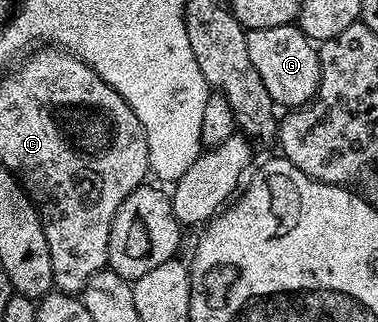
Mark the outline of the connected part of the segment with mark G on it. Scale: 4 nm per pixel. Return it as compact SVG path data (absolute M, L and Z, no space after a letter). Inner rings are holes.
M298 24L257 27L246 32L249 60L253 63L254 70L261 75L261 80L276 106L283 108L284 105L284 110L287 111L299 109L317 96L321 79L319 50L307 40Z

